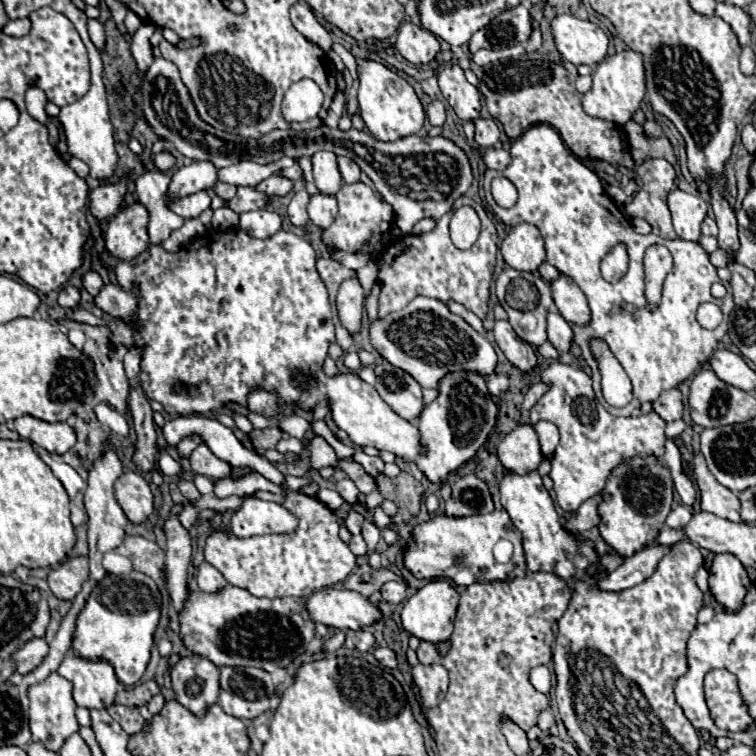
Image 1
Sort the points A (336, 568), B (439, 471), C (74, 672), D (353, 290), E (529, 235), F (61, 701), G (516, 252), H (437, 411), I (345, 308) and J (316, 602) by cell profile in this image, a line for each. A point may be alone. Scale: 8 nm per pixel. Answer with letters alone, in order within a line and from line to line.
A
B H
C
D I
E G
F
J

